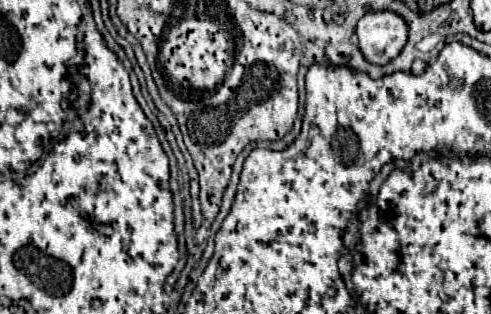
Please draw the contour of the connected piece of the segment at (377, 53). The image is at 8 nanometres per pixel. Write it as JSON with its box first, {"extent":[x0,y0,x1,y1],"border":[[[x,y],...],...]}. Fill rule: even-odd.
{"extent":[356,12,408,66],"border":[[[368,12],[358,20],[356,36],[364,58],[372,64],[384,66],[404,48],[408,26],[394,12]]]}

